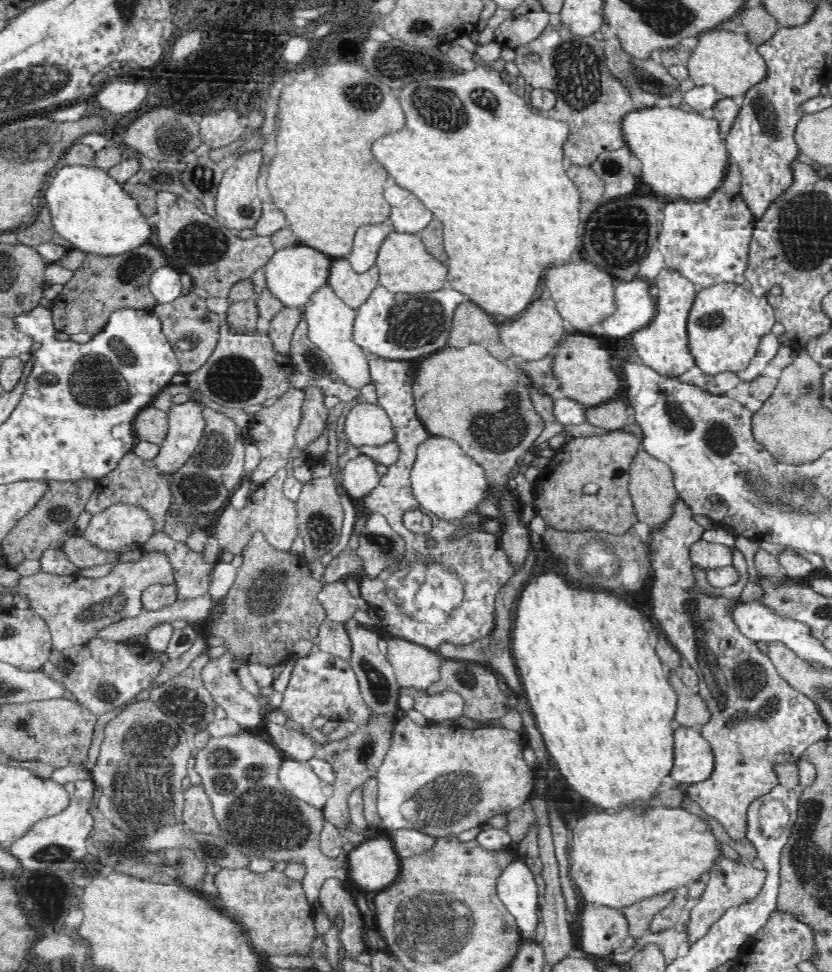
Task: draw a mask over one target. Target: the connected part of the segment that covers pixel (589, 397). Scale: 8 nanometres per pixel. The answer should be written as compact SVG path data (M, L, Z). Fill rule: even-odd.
M574 332L561 338L558 346L552 350L552 374L560 382L562 394L586 407L602 406L609 400L620 400L620 379L612 369L612 356L608 347L601 348L602 343L591 336L580 336Z

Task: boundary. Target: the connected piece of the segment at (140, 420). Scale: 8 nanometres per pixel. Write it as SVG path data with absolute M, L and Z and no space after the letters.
M153 405L144 407L133 418L135 436L148 442L160 443L167 433L167 413Z

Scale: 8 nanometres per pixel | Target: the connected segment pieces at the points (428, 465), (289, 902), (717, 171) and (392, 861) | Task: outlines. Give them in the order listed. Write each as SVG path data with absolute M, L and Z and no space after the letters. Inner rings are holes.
M446 435L427 436L414 450L410 481L421 508L432 516L446 521L461 521L468 511L476 510L477 503L489 498L485 470L469 457L454 439Z
M242 864L237 870L222 868L214 876L214 884L218 888L220 910L231 918L236 925L243 926L245 936L256 952L266 952L266 956L312 956L312 942L318 938L314 916L310 912L306 892L301 882L294 882L284 872L270 874L256 874L250 872ZM278 910L282 910L282 922L270 922Z
M644 106L640 109L624 114L620 122L621 132L626 144L626 152L634 156L639 162L641 171L640 180L648 183L652 189L660 193L664 199L692 199L701 201L707 199L718 187L721 188L721 180L731 161L727 151L725 140L718 135L718 121L710 114L702 112L688 112L680 106Z
M386 837L383 839L367 839L362 844L358 844L354 850L346 854L345 859L350 866L348 875L352 879L352 885L363 892L382 890L384 887L390 886L400 874L400 858L401 856L398 856L394 851L392 840Z

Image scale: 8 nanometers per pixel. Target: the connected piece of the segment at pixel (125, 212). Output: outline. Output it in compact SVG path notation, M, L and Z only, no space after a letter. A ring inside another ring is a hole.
M82 164L60 166L50 176L44 190L51 222L62 238L78 252L96 251L96 255L109 255L116 251L136 250L150 243L153 229L141 213L137 202L121 183L116 182L104 169Z

